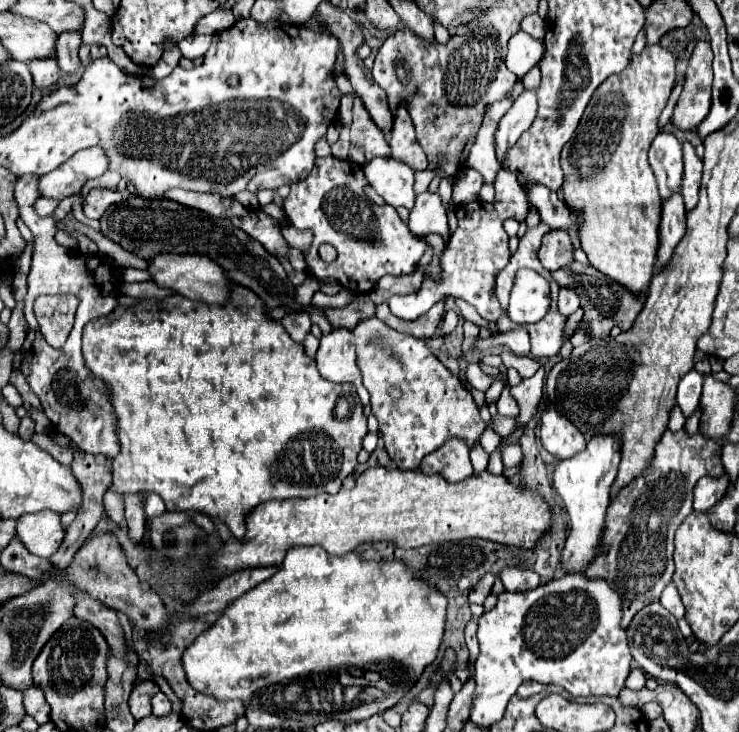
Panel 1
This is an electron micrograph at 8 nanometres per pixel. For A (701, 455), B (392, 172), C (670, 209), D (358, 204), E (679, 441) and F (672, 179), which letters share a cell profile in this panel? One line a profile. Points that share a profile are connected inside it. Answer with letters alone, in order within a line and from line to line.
A E
B
C
D
F

